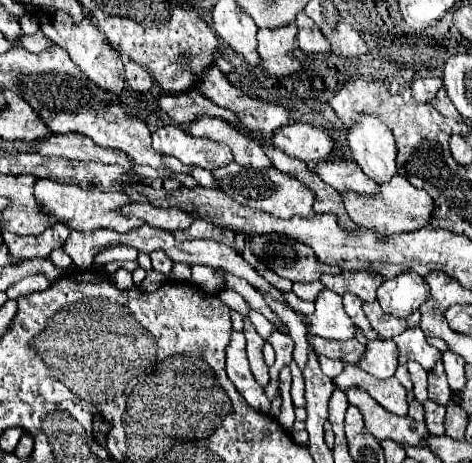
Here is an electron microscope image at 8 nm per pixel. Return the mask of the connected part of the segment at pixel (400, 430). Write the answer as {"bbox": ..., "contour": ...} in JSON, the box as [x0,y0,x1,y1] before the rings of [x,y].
{"bbox":[347,387,429,447],"contour":[[[357,387],[349,389],[347,399],[351,405],[361,409],[367,431],[377,439],[393,439],[401,445],[425,447],[425,437],[429,435],[425,423],[413,421],[411,417],[397,417],[385,411],[365,389],[357,389]]]}

